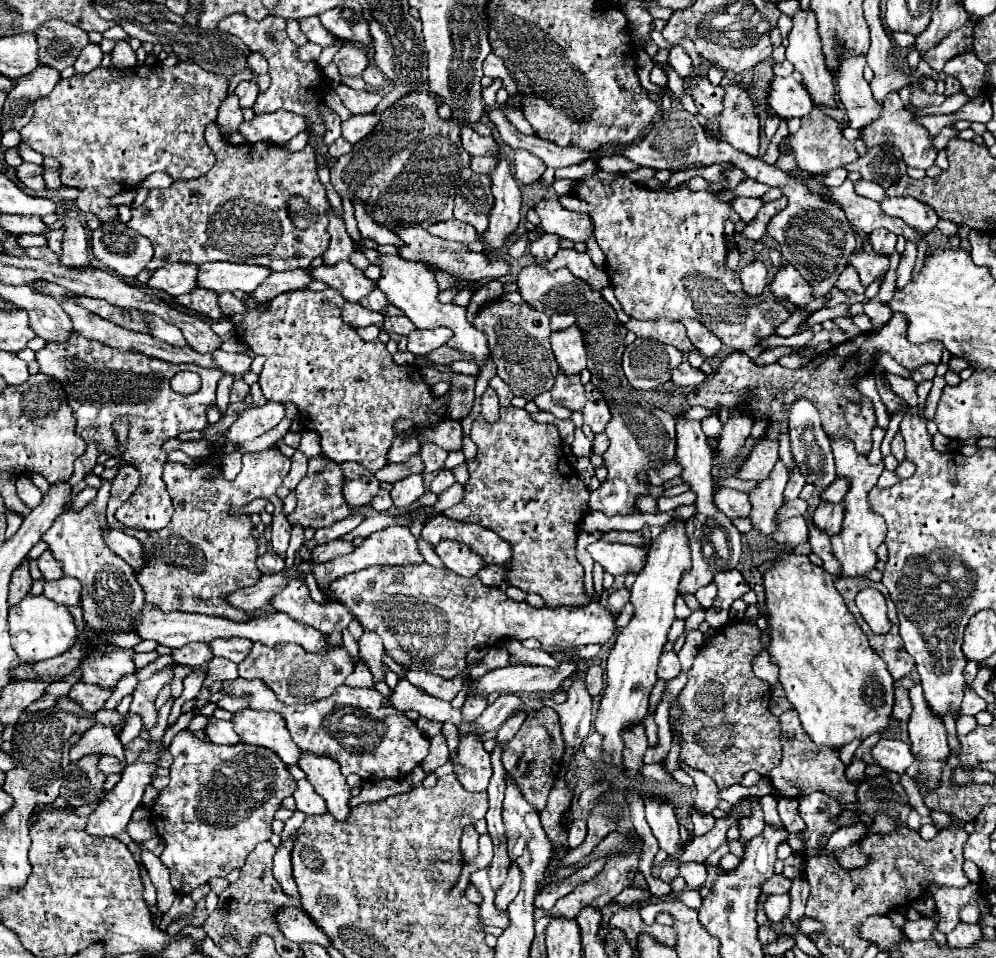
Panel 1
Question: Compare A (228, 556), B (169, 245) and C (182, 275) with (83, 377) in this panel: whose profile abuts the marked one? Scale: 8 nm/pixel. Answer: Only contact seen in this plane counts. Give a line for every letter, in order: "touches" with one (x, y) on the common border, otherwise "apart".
A: touches (167, 493)
B: apart
C: apart

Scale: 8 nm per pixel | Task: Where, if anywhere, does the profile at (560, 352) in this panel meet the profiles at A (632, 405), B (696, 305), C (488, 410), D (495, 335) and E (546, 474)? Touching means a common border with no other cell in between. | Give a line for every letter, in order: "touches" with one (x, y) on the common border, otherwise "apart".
A: touches (584, 343)
B: apart
C: apart
D: touches (553, 352)
E: apart

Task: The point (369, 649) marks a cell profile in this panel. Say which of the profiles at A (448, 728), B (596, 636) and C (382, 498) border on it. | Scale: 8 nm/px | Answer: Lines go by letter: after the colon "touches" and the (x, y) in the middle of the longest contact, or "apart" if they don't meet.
A: apart
B: touches (379, 637)
C: apart

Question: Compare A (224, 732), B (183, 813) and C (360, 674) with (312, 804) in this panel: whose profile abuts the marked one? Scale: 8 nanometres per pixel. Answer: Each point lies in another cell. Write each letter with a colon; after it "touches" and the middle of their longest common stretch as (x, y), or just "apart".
A: apart
B: touches (295, 788)
C: apart

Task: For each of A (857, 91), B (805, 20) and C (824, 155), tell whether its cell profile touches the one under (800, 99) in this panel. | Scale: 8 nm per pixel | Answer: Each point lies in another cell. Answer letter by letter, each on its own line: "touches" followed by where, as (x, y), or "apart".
A: apart
B: touches (809, 93)
C: touches (807, 113)

